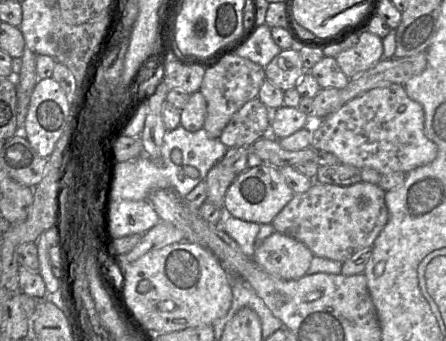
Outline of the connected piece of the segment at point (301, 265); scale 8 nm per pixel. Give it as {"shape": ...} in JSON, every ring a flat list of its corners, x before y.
{"shape":[[274,232,256,247,252,258,274,277,296,280,306,275,314,254,297,239]]}

